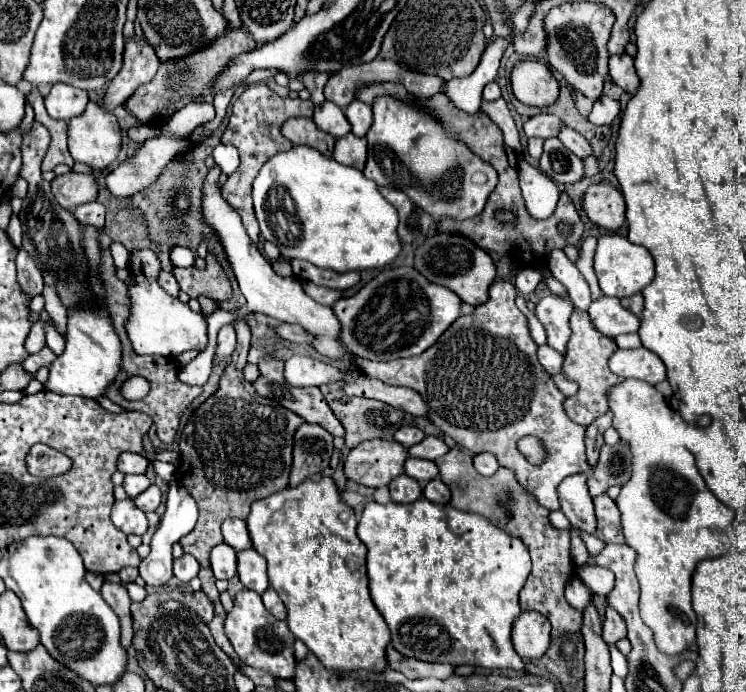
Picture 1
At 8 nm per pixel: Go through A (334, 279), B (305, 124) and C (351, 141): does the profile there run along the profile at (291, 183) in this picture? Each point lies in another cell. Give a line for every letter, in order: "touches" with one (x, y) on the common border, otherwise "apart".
A: touches (323, 268)
B: touches (313, 148)
C: touches (346, 164)

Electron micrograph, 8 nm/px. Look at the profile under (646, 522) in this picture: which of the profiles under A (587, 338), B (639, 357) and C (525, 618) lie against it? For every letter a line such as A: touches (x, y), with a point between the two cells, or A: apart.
A: touches (610, 389)
B: touches (641, 380)
C: apart

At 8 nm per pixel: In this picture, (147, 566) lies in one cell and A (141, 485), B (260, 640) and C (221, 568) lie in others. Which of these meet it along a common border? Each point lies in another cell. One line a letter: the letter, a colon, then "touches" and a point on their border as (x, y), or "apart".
A: apart
B: apart
C: apart

